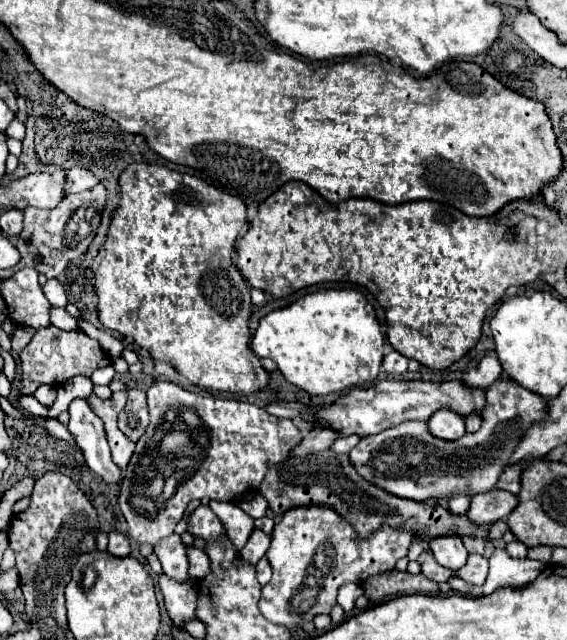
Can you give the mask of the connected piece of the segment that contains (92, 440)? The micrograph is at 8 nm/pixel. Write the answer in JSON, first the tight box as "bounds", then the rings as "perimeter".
{"bounds":[69,399,123,485],"perimeter":[[[85,399],[71,401],[69,413],[69,431],[75,435],[79,447],[83,449],[85,463],[89,465],[89,469],[95,471],[107,485],[121,485],[123,475],[111,459],[103,421],[91,411],[91,407],[87,407]]]}

